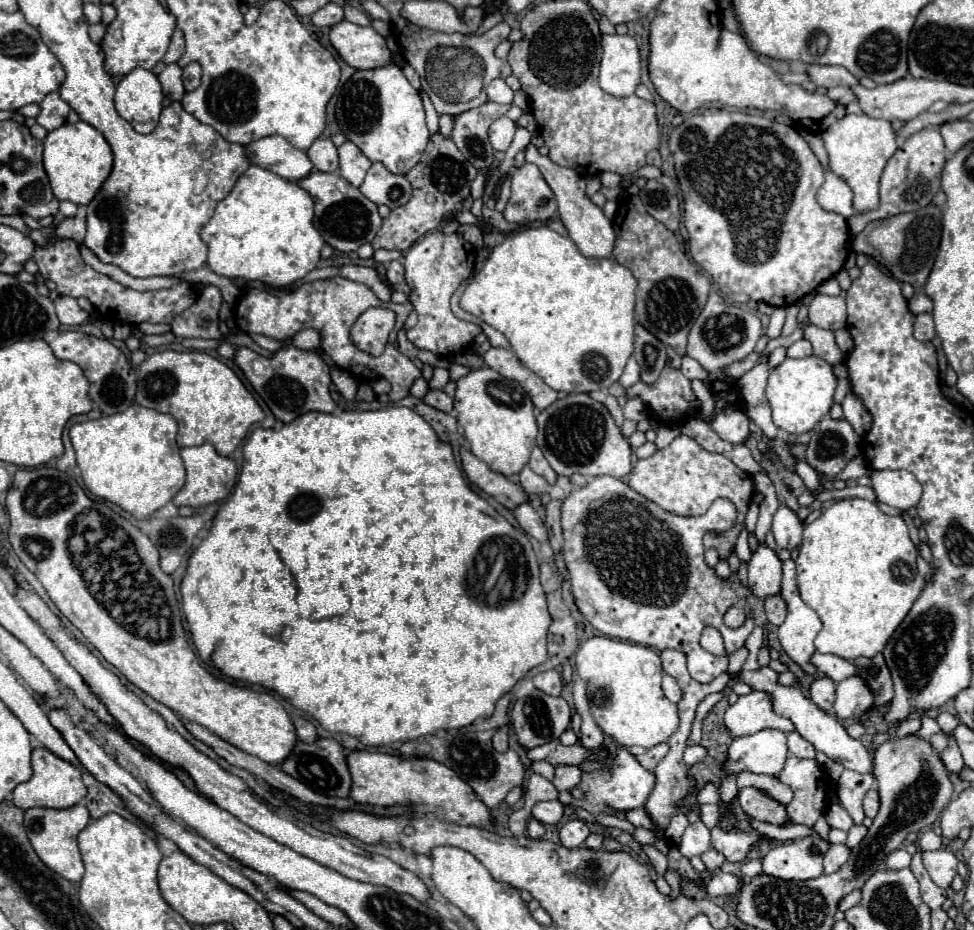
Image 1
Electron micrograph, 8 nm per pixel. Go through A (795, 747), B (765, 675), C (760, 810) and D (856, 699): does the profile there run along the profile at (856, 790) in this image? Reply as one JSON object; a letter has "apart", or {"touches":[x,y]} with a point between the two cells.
{"A":"apart","B":{"touches":[856,770]},"C":"apart","D":"apart"}

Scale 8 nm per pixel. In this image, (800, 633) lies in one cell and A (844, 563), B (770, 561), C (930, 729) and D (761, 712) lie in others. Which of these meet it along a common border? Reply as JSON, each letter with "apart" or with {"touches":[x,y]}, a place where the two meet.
{"A":{"touches":[807,606]},"B":{"touches":[781,577]},"C":"apart","D":"apart"}

